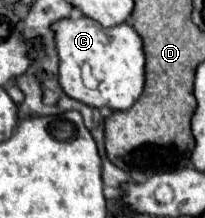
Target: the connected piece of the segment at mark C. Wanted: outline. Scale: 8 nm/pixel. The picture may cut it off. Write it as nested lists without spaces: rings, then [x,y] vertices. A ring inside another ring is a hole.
[[[82,16],[78,20],[64,18],[62,22],[56,22],[54,32],[60,54],[60,86],[70,98],[94,108],[110,106],[114,112],[128,110],[140,98],[146,64],[144,42],[130,24],[124,22],[118,28],[106,30],[96,20]],[[84,62],[88,62],[92,69]]]

